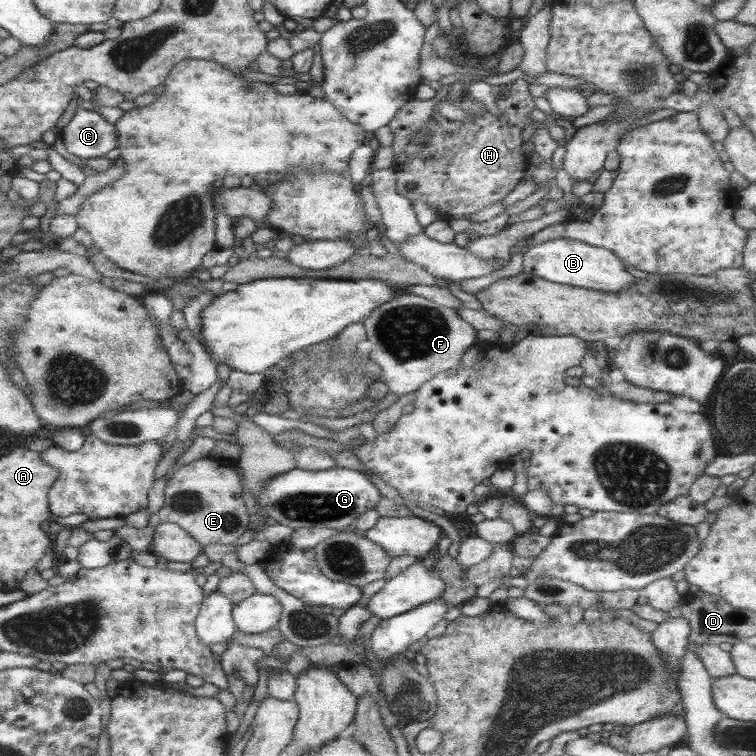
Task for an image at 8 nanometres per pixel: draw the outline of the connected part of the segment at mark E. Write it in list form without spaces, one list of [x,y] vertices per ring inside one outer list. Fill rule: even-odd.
[[[203,457],[201,462],[193,462],[193,466],[189,468],[191,472],[197,470],[197,474],[187,474],[183,472],[183,466],[180,466],[177,474],[170,475],[164,486],[163,505],[149,515],[148,525],[171,522],[182,528],[201,546],[211,543],[232,544],[243,532],[249,530],[250,523],[241,497],[240,474],[231,463],[216,463],[207,457]],[[191,476],[197,476],[197,480],[191,480]]]

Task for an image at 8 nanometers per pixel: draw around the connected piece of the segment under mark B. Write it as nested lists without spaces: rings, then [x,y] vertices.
[[[554,238],[529,247],[522,254],[522,272],[557,284],[587,288],[597,292],[625,290],[634,279],[610,250],[568,238]]]

